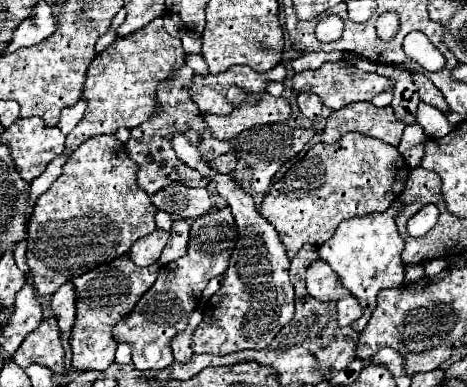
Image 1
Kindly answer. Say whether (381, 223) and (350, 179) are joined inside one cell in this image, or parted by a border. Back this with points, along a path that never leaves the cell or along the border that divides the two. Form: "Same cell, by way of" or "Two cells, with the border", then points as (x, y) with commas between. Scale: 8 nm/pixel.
Two cells, with the border (318, 247), (335, 234), (336, 229), (343, 220), (385, 212), (385, 210), (388, 210), (393, 205), (393, 202), (398, 201)

